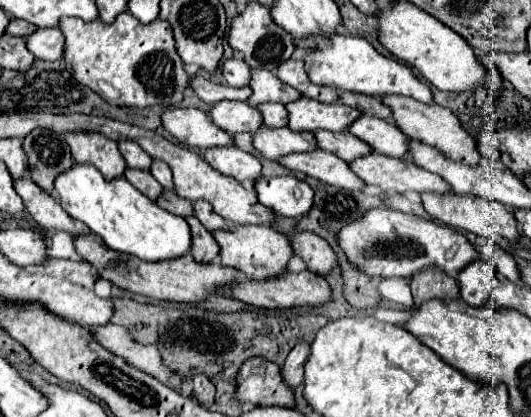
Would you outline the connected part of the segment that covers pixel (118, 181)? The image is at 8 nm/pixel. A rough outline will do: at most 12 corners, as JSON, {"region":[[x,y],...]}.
{"region":[[92,164],[54,180],[62,208],[116,252],[190,252],[184,218]]}

